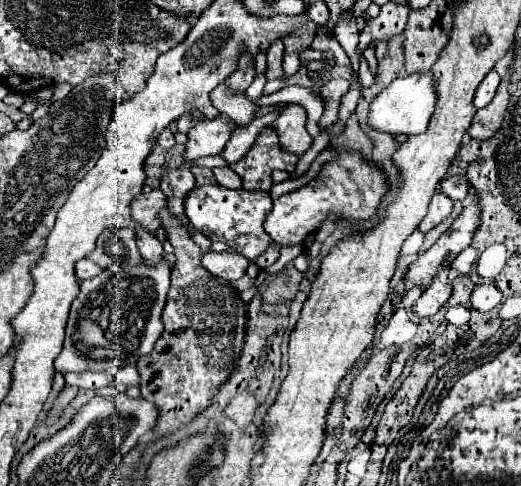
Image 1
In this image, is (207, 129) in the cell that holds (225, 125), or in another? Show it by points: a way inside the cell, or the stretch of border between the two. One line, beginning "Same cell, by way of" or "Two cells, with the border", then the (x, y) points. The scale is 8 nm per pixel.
Same cell, by way of (216, 127)

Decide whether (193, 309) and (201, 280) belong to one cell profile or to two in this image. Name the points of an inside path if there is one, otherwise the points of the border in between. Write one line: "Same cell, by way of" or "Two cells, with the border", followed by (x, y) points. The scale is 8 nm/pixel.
Same cell, by way of (194, 295)

